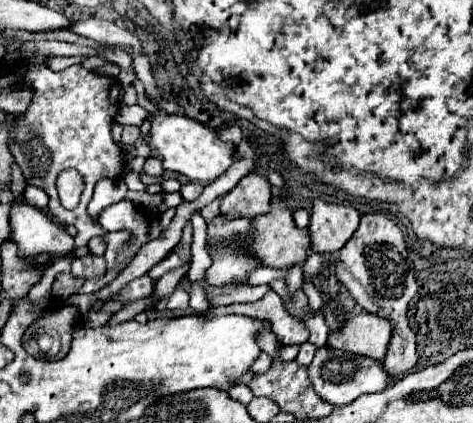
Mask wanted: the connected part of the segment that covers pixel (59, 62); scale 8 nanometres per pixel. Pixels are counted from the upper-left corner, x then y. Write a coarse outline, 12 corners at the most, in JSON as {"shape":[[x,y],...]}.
{"shape":[[54,56],[48,60],[50,70],[64,70],[80,64],[82,58]]}

